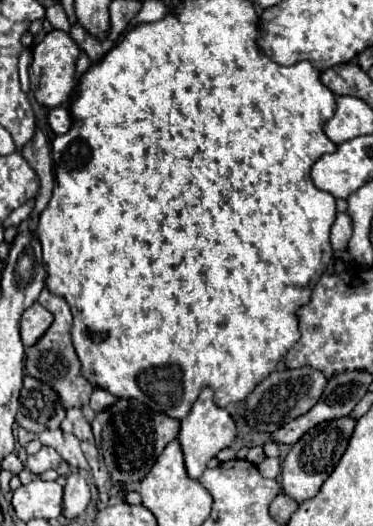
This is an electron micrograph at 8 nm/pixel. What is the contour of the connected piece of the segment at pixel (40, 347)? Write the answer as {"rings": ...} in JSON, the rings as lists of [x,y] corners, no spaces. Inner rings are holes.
{"rings":[[[43,289],[41,295],[39,295],[39,303],[53,313],[53,323],[51,327],[43,333],[43,337],[25,349],[25,371],[27,375],[35,377],[37,381],[43,381],[45,385],[49,385],[51,389],[55,389],[55,393],[59,395],[61,403],[65,409],[69,407],[83,407],[89,403],[89,395],[91,395],[91,389],[93,385],[83,377],[81,373],[81,363],[79,363],[79,357],[73,349],[73,343],[71,343],[71,321],[73,321],[73,315],[71,315],[71,309],[67,305],[65,299],[49,293],[49,289]]]}

